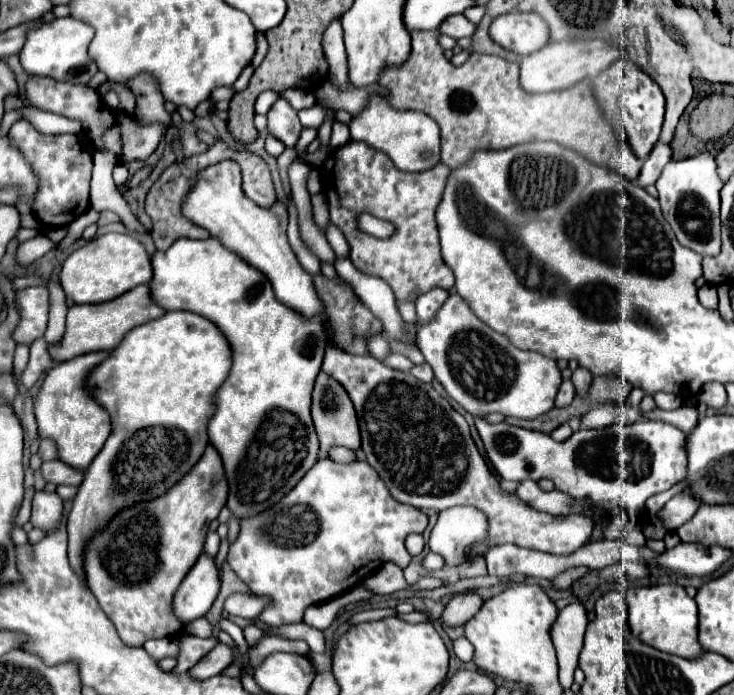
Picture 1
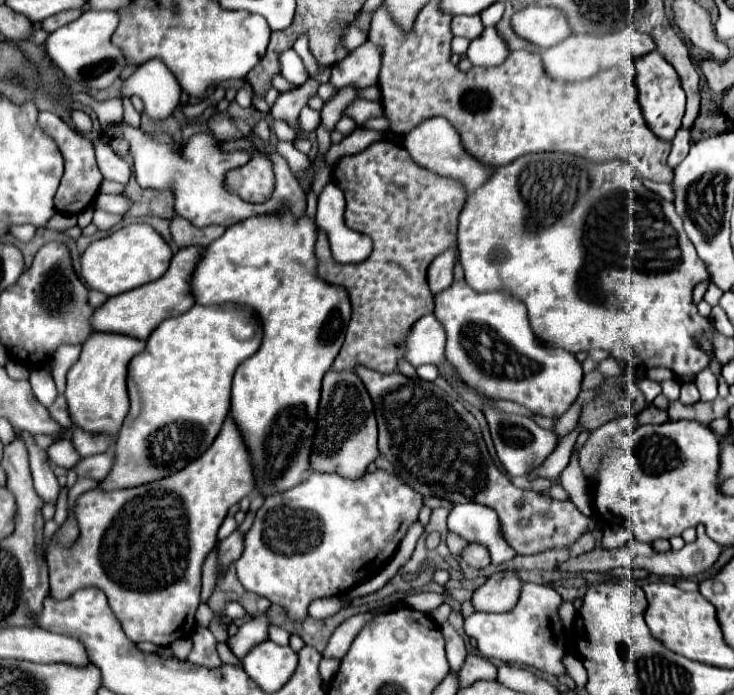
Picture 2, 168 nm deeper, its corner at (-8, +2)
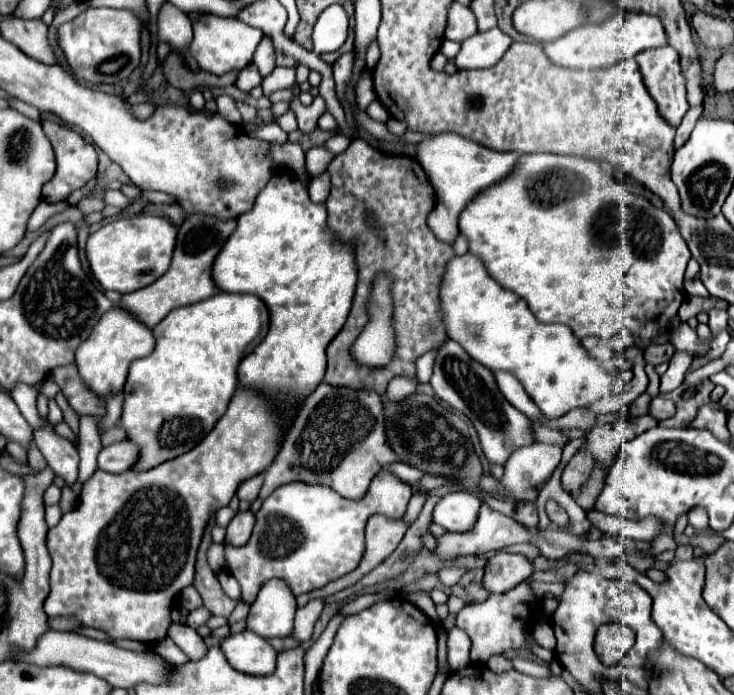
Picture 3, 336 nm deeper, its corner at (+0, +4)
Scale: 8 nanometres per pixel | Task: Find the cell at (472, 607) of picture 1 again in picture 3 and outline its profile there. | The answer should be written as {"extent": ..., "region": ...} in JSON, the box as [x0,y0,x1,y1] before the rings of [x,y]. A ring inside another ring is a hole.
{"extent":[484,552,534,592],"region":[[[498,552],[486,564],[484,586],[490,592],[508,592],[510,588],[528,580],[532,572],[534,572],[532,562],[526,556]],[[494,562],[496,562],[496,568],[494,568]]]}

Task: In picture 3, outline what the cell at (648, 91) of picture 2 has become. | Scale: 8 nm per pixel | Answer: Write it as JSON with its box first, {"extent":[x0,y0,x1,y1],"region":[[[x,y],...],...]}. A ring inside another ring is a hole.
{"extent":[636,46,690,126],"region":[[[664,46],[640,52],[636,62],[660,114],[672,126],[678,126],[690,108],[686,100],[686,82],[680,70],[680,54],[672,46]]]}

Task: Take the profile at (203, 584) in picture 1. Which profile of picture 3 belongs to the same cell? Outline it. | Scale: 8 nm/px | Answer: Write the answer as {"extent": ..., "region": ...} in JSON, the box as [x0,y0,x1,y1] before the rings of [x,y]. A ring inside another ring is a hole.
{"extent":[226,510,256,546],"region":[[[250,510],[238,512],[226,528],[226,542],[234,544],[234,546],[244,546],[252,534],[254,518],[256,518],[256,514]]]}

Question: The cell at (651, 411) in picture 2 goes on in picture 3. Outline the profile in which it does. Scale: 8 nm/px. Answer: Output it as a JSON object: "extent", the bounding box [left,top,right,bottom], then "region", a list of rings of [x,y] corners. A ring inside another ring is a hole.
{"extent":[650,396,676,420],"region":[[[656,396],[652,400],[652,406],[650,406],[650,414],[656,418],[656,420],[664,420],[664,418],[670,418],[676,414],[676,404],[664,396]]]}

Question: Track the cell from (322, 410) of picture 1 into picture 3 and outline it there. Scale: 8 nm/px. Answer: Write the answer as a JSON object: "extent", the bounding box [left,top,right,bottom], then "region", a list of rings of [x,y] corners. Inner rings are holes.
{"extent":[260,382,398,500],"region":[[[320,382],[300,408],[284,446],[266,470],[260,498],[288,482],[328,486],[344,498],[360,500],[368,492],[372,478],[388,464],[398,462],[384,432],[384,404],[376,392],[334,388]]]}

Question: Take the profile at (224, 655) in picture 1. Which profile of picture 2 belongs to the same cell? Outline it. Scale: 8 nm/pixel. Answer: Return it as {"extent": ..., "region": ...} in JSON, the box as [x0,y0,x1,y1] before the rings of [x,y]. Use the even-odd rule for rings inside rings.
{"extent":[228,614,268,660],"region":[[[264,614],[254,616],[250,622],[246,622],[236,636],[232,636],[228,640],[228,648],[232,650],[234,656],[238,656],[240,660],[244,658],[244,652],[252,650],[252,646],[258,646],[260,642],[264,642],[268,638],[268,618]]]}

